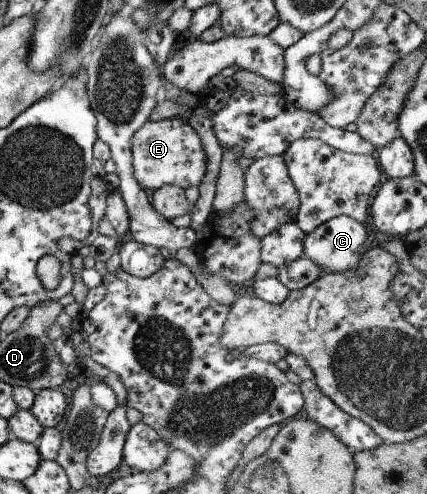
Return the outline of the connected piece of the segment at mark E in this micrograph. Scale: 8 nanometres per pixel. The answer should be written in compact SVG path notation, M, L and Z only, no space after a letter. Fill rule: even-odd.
M179 116L175 118L159 119L158 121L147 120L141 128L133 132L131 136L131 168L133 168L133 178L141 188L145 190L157 190L160 186L173 184L185 189L189 186L198 188L205 176L205 152L201 146L201 140L193 127Z

